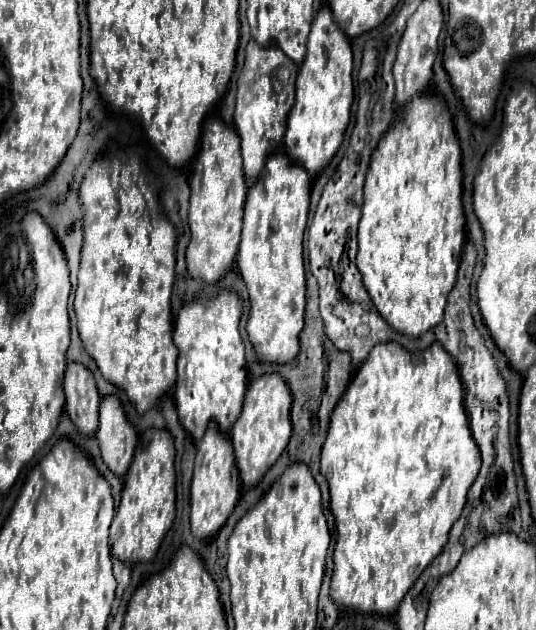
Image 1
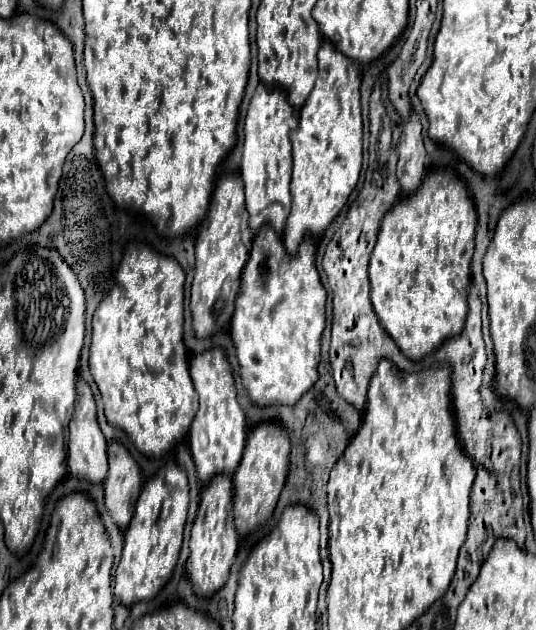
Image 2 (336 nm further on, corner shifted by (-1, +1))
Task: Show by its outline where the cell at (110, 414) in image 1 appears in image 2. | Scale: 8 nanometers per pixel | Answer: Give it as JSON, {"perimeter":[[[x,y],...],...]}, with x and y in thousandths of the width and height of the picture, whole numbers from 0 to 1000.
{"perimeter":[[[203,700],[203,748],[192,767],[196,773],[196,802],[222,833],[222,840],[237,840],[256,789],[263,783],[263,748],[248,725],[226,710],[222,700]]]}

